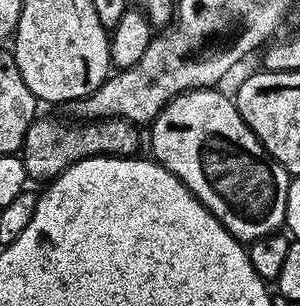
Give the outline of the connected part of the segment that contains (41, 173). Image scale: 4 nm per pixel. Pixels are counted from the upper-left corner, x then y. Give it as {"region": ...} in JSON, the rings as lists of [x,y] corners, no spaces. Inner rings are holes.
{"region":[[[122,117],[69,123],[59,124],[56,120],[37,118],[26,130],[22,159],[29,181],[51,182],[71,164],[91,156],[136,156],[139,153],[141,129]]]}

